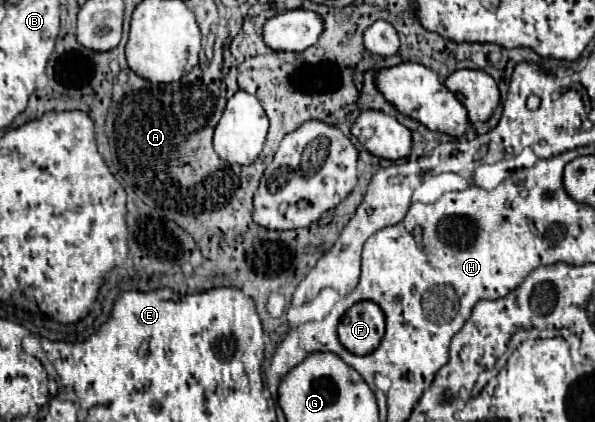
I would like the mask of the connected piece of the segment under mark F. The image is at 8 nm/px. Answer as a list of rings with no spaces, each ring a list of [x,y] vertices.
[[[374,301],[354,303],[340,319],[340,343],[354,355],[372,353],[384,337],[384,311]]]

